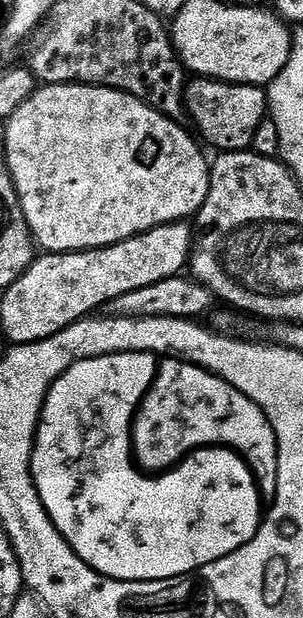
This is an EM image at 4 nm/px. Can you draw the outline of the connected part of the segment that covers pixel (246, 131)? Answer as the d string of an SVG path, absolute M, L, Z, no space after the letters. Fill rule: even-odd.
M197 79L194 80L194 85L191 84L187 89L187 113L190 117L193 116L193 121L197 124L197 129L202 133L203 136L206 137L207 140L210 141L211 144L214 145L215 150L217 151L230 151L230 150L248 150L250 146L253 145L253 136L257 133L257 128L260 127L261 124L266 124L267 121L267 93L264 88L258 87L256 85L232 85L229 81L211 81L208 79Z

